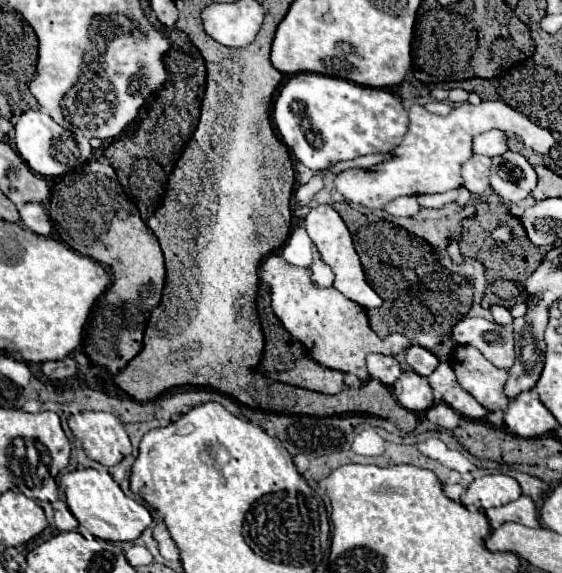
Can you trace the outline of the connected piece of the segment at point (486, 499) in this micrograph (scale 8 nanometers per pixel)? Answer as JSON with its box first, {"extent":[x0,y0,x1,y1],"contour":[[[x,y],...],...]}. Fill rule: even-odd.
{"extent":[460,474,522,510],"contour":[[[494,474],[494,476],[476,478],[460,496],[460,502],[468,510],[486,510],[492,506],[504,506],[520,496],[522,496],[520,484],[514,478],[504,474]]]}

